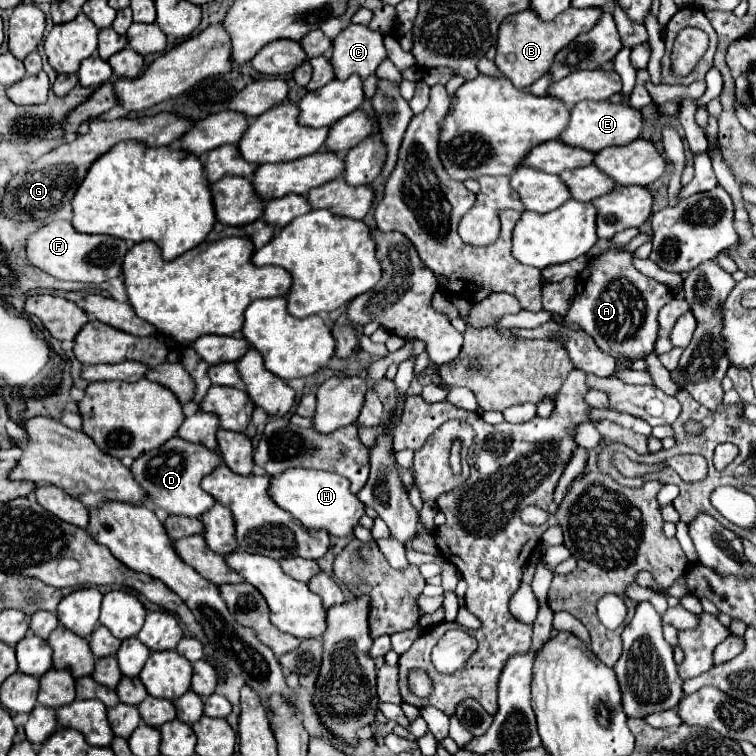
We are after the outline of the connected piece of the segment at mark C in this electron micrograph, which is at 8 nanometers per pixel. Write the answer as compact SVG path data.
M350 24L342 30L332 42L330 64L338 80L346 80L352 74L358 74L366 80L376 72L380 62L386 58L384 36L370 30L368 26Z

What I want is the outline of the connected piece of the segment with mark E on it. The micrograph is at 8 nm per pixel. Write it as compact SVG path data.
M610 100L606 102L580 102L572 108L570 112L570 122L560 134L560 142L574 146L574 148L584 148L588 152L600 152L602 148L608 146L622 146L638 138L642 130L642 116L640 110L634 110L632 106L624 104L612 104Z

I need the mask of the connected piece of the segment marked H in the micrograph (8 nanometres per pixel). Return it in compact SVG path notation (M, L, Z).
M288 468L280 476L270 478L268 494L282 510L290 512L306 528L326 530L332 536L350 536L360 516L364 516L364 504L358 500L358 496L350 492L348 480L324 470Z

